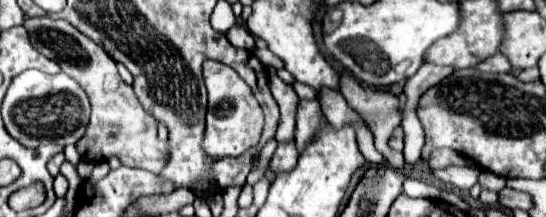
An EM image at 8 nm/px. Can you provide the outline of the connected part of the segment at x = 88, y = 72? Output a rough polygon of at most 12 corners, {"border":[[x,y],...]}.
{"border":[[26,16],[34,48],[92,104],[80,156],[160,174],[158,140],[116,62],[66,20]]}

